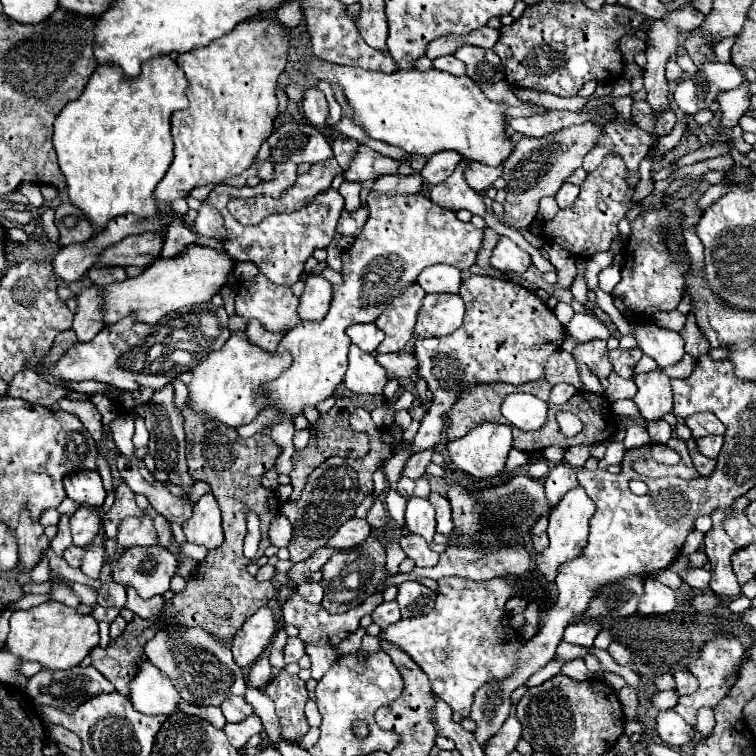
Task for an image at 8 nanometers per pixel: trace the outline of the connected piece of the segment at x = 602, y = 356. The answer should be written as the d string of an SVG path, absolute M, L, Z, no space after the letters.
M590 340L590 342L574 342L572 352L576 360L586 364L592 374L596 374L600 380L606 378L612 372L612 364L608 360L608 348L606 340Z

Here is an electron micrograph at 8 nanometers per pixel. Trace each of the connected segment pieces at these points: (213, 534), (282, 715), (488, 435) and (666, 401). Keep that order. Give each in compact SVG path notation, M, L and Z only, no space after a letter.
M204 494L196 506L190 520L182 524L188 542L202 544L206 548L218 548L224 542L224 532L220 524L220 506L212 494Z
M278 670L264 688L264 694L276 706L276 716L282 726L280 738L298 744L310 728L304 716L304 704L308 700L306 684L298 676L290 676L286 670Z
M486 422L446 446L450 460L474 478L494 478L504 470L512 448L512 430Z
M660 370L634 376L634 384L638 386L638 392L632 400L648 422L658 422L664 414L672 412L670 378L664 376Z

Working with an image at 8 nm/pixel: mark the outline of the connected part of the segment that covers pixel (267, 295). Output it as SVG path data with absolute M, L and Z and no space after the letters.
M264 274L240 284L236 296L236 314L246 320L260 320L270 332L288 332L300 318L296 314L298 298L288 286L272 284Z

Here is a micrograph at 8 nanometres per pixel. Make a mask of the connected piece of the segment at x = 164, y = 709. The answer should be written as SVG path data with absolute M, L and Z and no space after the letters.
M152 662L140 664L140 672L130 680L130 700L132 706L142 714L164 714L170 716L180 702L178 690L172 686L170 678L164 676Z

